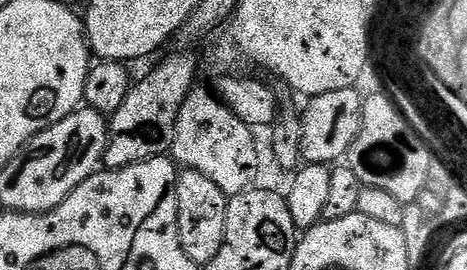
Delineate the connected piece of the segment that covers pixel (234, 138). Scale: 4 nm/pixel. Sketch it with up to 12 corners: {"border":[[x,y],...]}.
{"border":[[213,91],[191,92],[172,156],[232,197],[255,183],[258,144]]}

